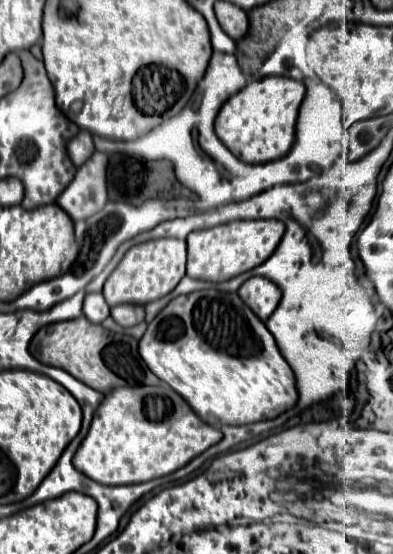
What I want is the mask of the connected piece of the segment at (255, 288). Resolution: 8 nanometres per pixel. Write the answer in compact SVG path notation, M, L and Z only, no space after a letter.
M251 277L251 279L247 279L241 285L239 295L245 301L245 305L249 305L251 311L261 321L269 319L269 315L277 309L279 299L281 299L279 287L273 281L265 279L265 277Z

